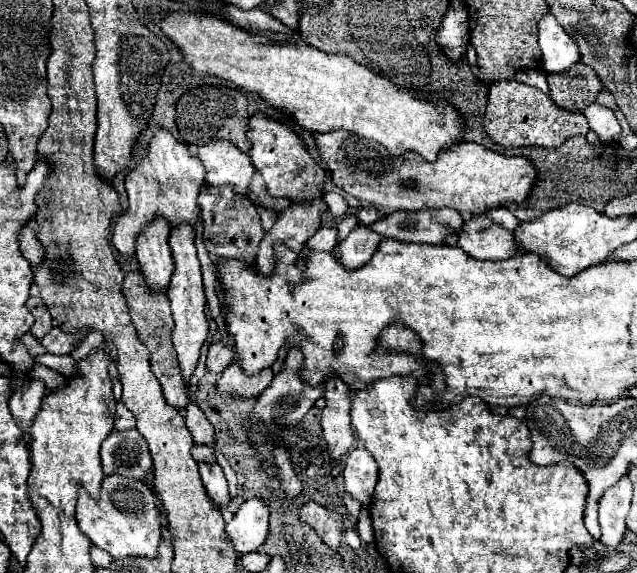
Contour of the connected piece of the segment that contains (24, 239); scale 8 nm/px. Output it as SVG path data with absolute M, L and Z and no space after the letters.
M24 226L24 228L20 230L20 250L22 250L24 258L26 258L32 266L42 264L42 258L44 258L42 242L38 242L36 232L32 230L32 226Z

